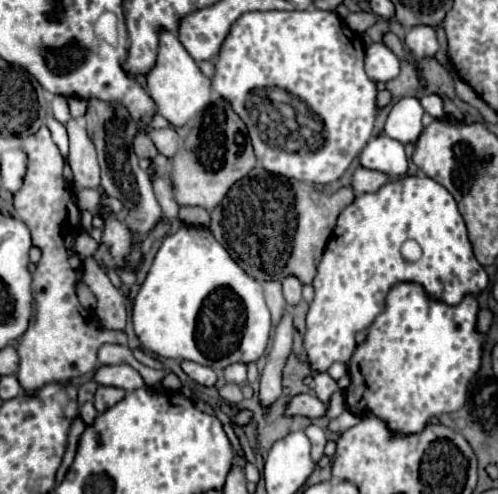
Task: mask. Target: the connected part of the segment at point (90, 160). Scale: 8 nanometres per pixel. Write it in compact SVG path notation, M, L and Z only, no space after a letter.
M74 119L66 123L66 129L70 139L68 165L72 167L72 173L74 173L74 185L96 189L100 185L100 167L98 167L92 139L88 137L86 127Z

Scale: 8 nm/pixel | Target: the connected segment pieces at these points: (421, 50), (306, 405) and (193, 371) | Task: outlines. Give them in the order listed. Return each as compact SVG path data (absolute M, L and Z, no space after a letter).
M416 25L406 33L404 39L406 47L416 55L416 59L424 57L434 57L438 51L438 41L436 41L436 31L430 25Z
M312 393L296 395L290 401L288 409L286 409L288 415L304 415L304 417L322 417L326 411L328 411L326 405L316 395L312 395Z
M182 361L180 367L190 379L194 379L200 385L204 385L204 387L214 387L216 385L216 373L210 367L198 365L194 361Z

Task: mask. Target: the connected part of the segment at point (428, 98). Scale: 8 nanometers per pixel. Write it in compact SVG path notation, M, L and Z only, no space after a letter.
M436 93L424 95L420 101L422 101L422 107L424 107L434 119L442 119L442 99L440 99L440 95L436 95Z

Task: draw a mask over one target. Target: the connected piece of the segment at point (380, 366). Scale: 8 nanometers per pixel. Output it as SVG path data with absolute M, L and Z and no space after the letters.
M398 283L386 297L386 311L376 317L374 325L368 329L366 341L360 343L348 363L348 373L352 377L346 389L346 405L352 413L370 413L388 423L388 427L400 435L418 433L424 429L430 417L440 413L458 411L468 393L468 383L480 369L482 341L476 327L478 303L474 297L464 297L456 307L428 299L424 289L416 283Z

